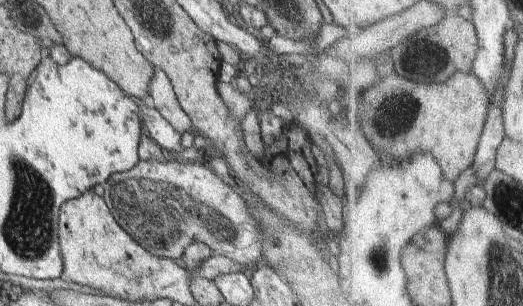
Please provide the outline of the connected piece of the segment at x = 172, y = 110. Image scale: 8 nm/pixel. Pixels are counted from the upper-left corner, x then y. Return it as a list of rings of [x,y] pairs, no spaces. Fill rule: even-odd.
[[[154,66],[148,90],[148,94],[152,96],[154,108],[170,122],[176,131],[180,134],[186,131],[195,133],[190,117],[178,102],[171,80],[158,66]]]

